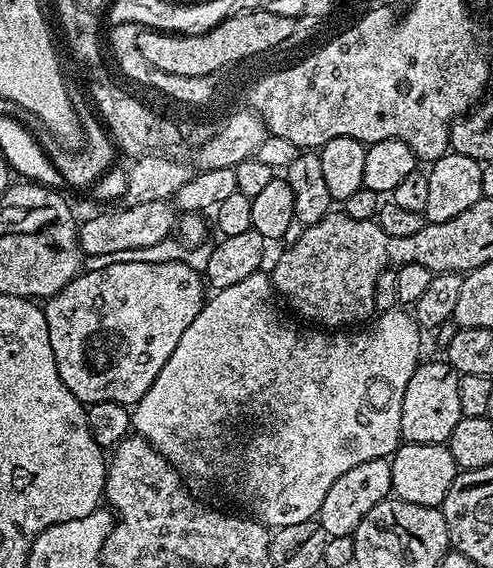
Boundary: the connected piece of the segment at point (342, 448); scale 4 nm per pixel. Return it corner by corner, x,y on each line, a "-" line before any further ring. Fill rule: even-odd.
263,271
249,275
249,279
241,279
241,283
233,287
212,292
204,300
197,319
193,319
193,323
189,323
189,328
185,330
185,335
181,335
173,355
169,355
169,363
161,367
161,375
153,379
153,387
145,391
143,398
134,405
131,414
132,430
138,436
144,437
188,482
200,481
203,485
215,485
220,481
225,488
235,489
236,499
247,504
246,512
272,530
293,527
293,523
316,520
321,503
325,503
325,495
329,495
329,487
333,487
333,483
337,483
337,479
341,479
345,471
369,459
390,458
399,448
403,436
401,399
405,399
405,387
409,387
409,379
413,379
413,371
421,363
418,355
421,330
406,308
396,307
380,312
370,324
363,327
368,329
351,333
355,331
316,331
298,320
290,321
279,314
275,301
277,302
277,297
273,292
271,278

